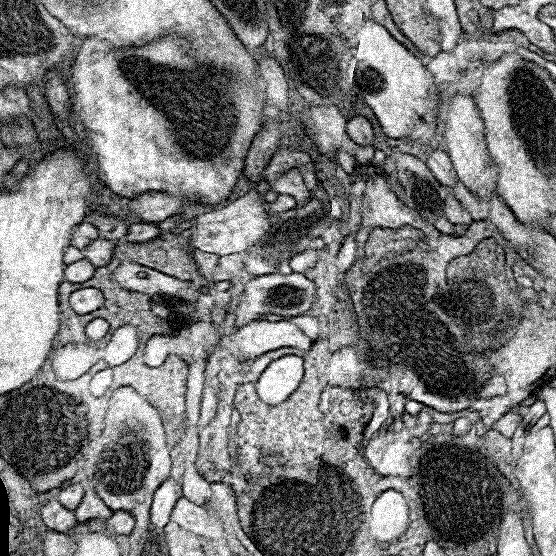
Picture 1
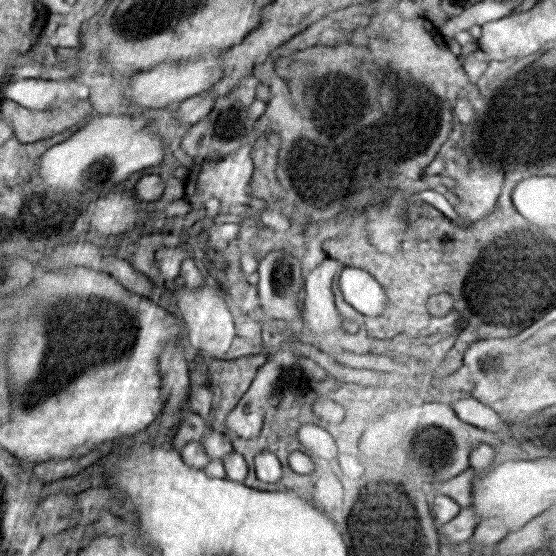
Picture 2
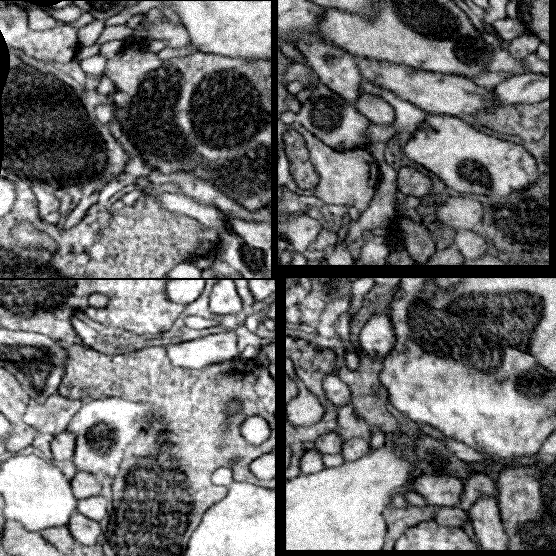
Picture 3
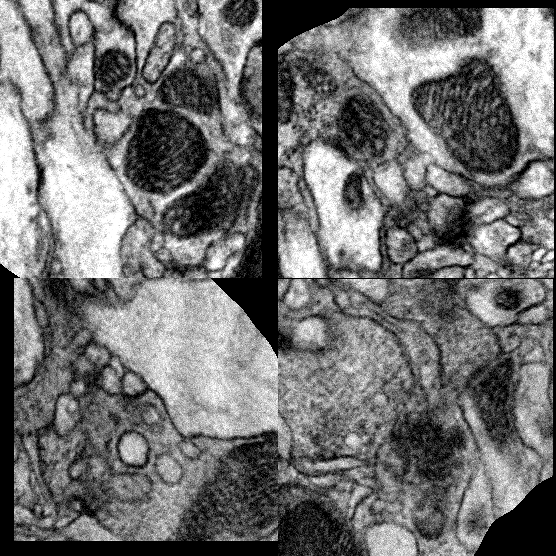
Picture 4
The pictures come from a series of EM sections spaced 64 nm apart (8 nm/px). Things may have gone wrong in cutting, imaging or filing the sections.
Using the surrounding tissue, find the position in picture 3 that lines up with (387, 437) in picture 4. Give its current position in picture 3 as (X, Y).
(64, 265)

